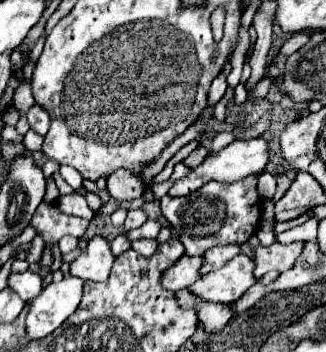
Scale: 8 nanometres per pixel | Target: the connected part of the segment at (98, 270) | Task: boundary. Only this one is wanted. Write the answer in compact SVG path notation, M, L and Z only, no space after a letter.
M94 236L82 254L70 264L70 274L84 280L106 280L114 266L114 254L110 242L102 236Z

